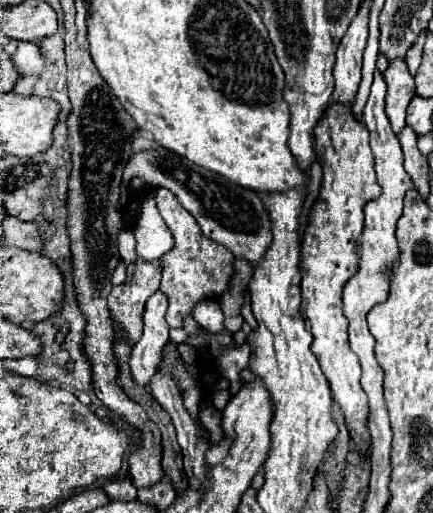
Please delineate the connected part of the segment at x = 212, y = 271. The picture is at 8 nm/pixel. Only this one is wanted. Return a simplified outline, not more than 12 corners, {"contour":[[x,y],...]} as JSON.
{"contour":[[168,189],[156,207],[174,235],[162,255],[166,321],[218,297],[234,255],[202,237],[196,219]]}

